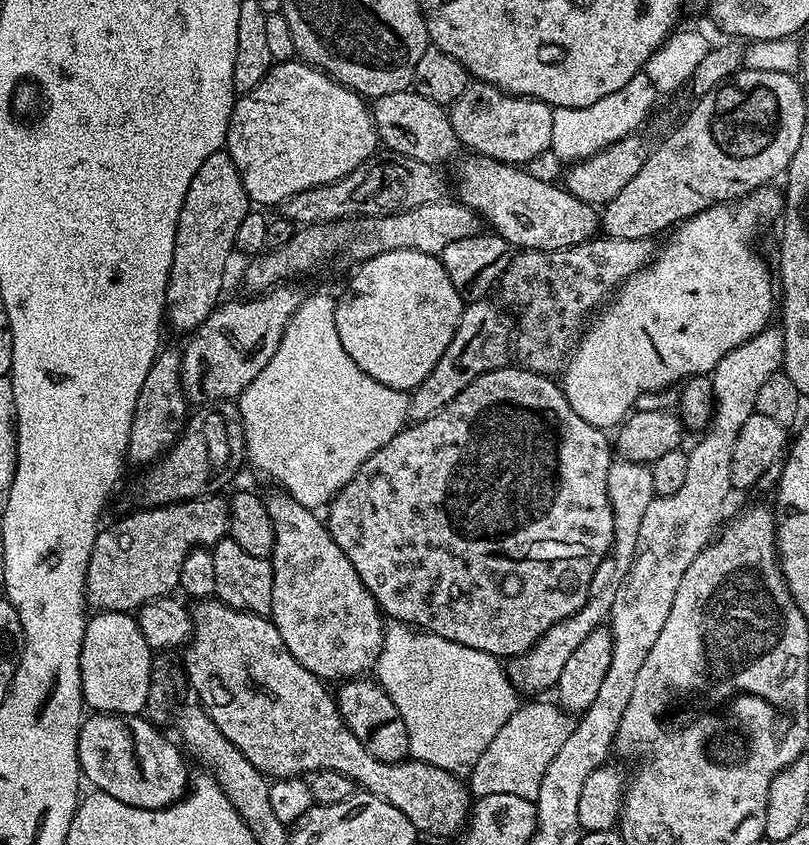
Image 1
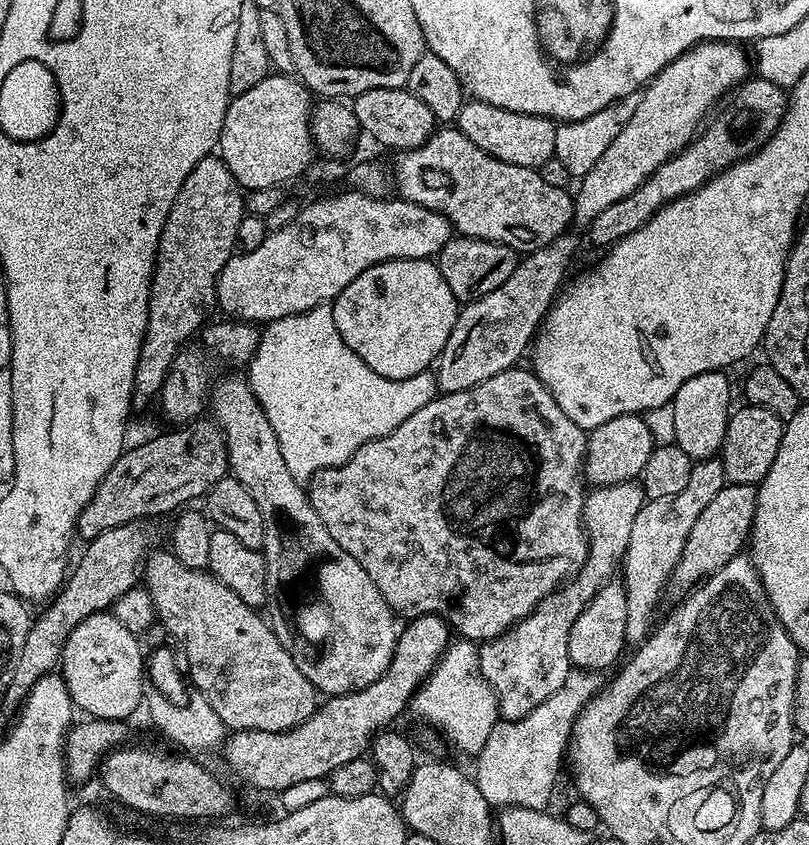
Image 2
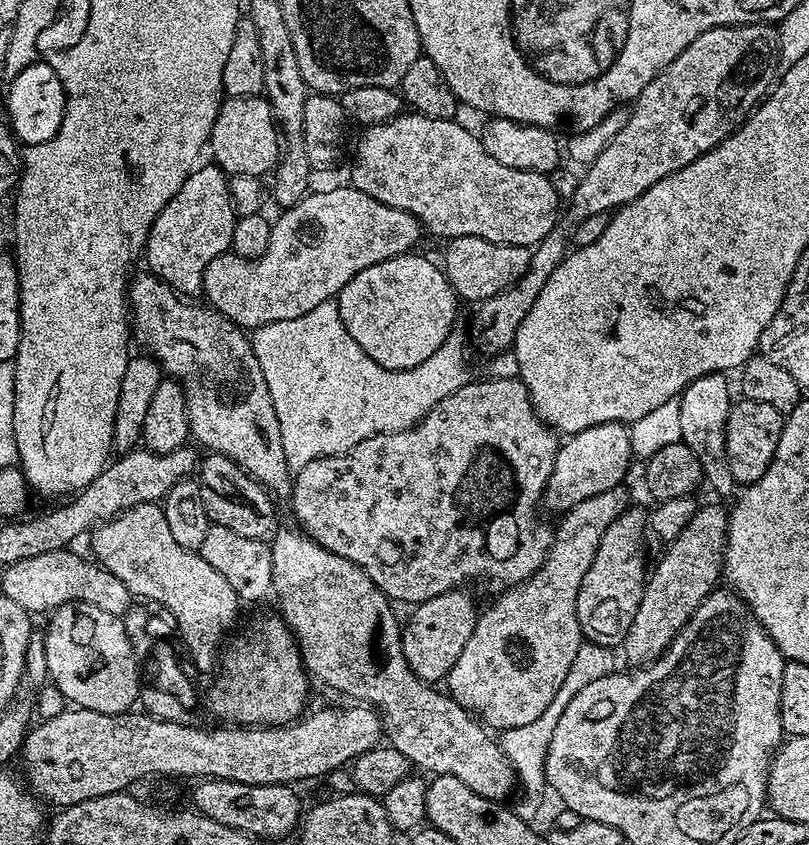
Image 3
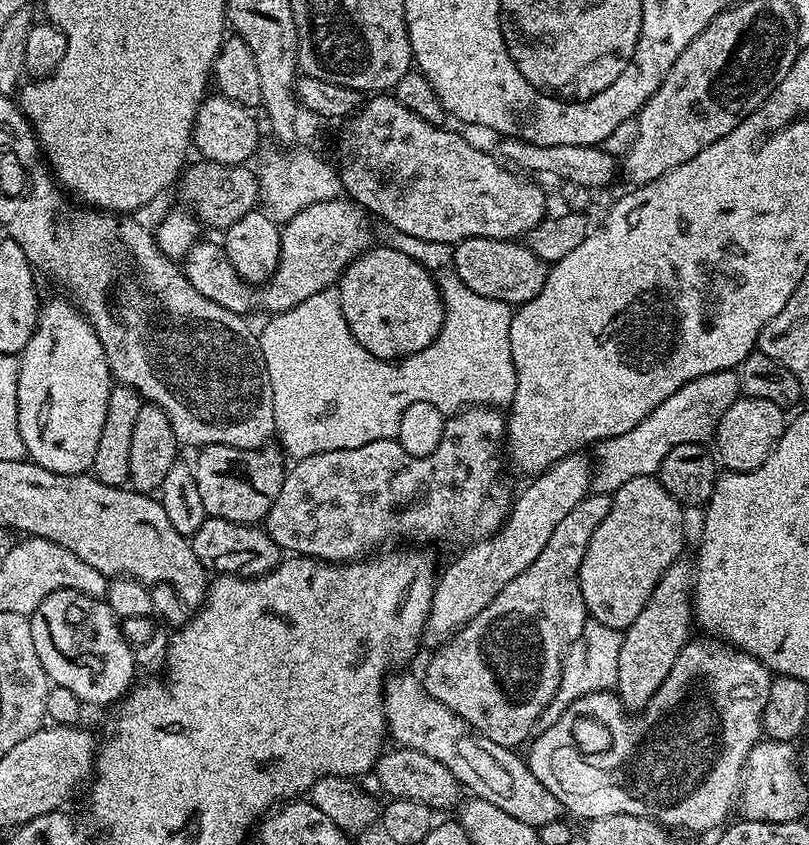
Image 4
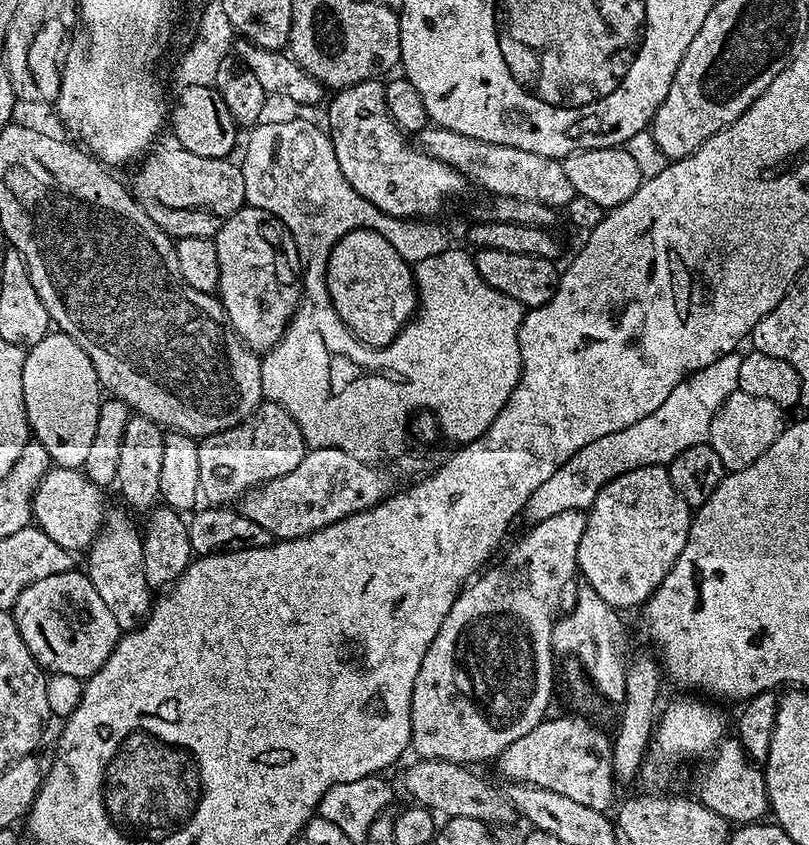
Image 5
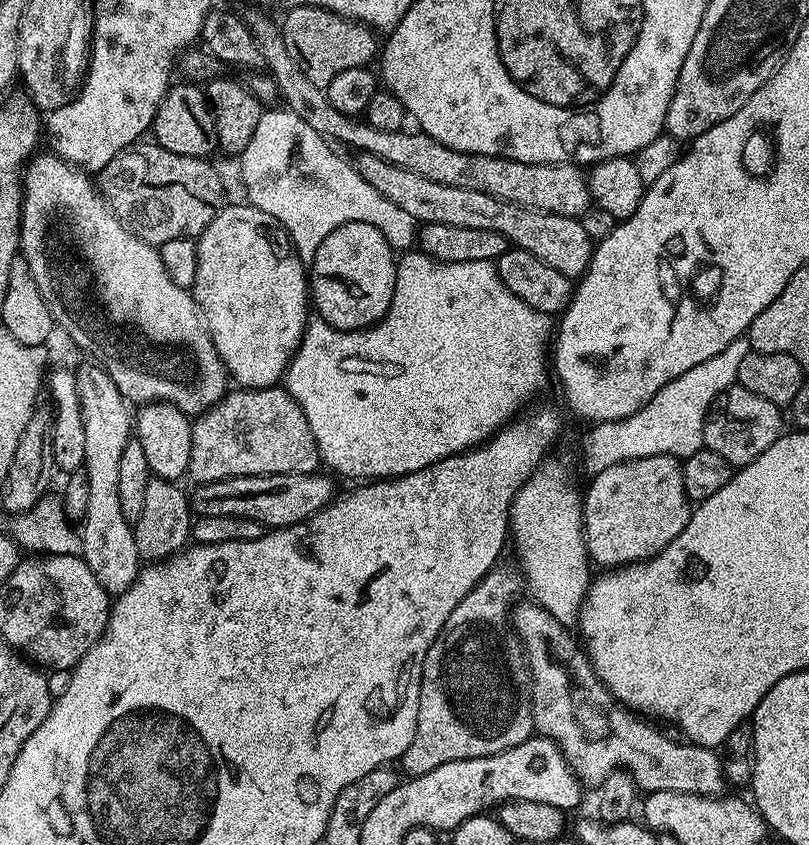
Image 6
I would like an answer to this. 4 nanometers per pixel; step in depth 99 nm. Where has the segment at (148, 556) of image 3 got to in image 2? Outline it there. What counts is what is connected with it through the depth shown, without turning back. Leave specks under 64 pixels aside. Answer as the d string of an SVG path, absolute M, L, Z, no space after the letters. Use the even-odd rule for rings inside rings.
M171 550L153 551L149 555L142 573L142 584L148 589L162 624L164 620L169 634L176 636L177 642L184 647L182 660L191 687L210 702L224 727L232 732L285 732L314 715L318 707L316 687L308 681L306 674L302 674L302 670L298 670L298 666L294 666L290 654L282 642L278 642L271 623L265 617L263 620L257 609L246 606L230 586L207 570L186 566Z

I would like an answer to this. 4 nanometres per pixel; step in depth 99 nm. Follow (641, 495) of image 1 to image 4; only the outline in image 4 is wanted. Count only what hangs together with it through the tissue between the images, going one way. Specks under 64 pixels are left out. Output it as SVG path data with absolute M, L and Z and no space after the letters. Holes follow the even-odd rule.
M593 491L585 496L582 502L578 502L578 506L574 506L574 510L570 510L570 514L566 514L566 518L562 518L562 522L558 522L558 526L554 526L554 534L550 534L550 542L546 542L542 554L538 554L538 558L534 558L534 562L529 568L522 570L522 574L518 574L518 578L514 578L514 582L502 586L502 590L494 598L494 602L490 602L480 614L470 618L470 622L465 628L461 628L451 640L439 645L435 649L436 653L433 654L432 661L428 664L428 669L422 672L424 688L430 696L434 697L438 702L442 702L442 706L454 710L454 714L461 716L471 728L475 728L478 732L483 732L484 735L490 738L490 742L498 742L498 746L515 749L520 746L516 744L522 743L524 739L527 741L537 727L539 716L558 690L560 685L560 661L563 660L568 645L574 643L584 633L584 625L589 623L590 620L582 598L582 590L580 589L582 558L586 554L586 546L590 542L594 530L598 530L598 522L602 522L602 518L606 518L611 505L611 495L598 491Z

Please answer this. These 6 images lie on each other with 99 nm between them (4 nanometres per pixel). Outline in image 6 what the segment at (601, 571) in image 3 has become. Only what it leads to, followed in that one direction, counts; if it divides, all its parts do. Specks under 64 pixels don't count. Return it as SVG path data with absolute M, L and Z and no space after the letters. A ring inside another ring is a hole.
M654 454L646 458L634 458L626 462L618 462L614 466L606 466L606 470L595 473L591 479L592 481L588 484L588 492L586 488L582 496L584 502L584 541L588 547L589 561L593 565L601 564L601 569L611 570L623 568L625 564L641 564L644 560L648 560L652 556L658 555L662 550L666 550L666 546L670 546L670 542L674 542L674 538L678 538L678 534L682 534L682 530L688 525L690 501L684 489L682 464L677 457L667 456L666 454Z

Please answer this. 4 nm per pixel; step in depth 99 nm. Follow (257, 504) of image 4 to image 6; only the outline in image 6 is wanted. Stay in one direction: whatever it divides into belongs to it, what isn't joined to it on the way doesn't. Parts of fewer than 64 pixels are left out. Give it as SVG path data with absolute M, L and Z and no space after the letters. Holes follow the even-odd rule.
M273 386L236 391L240 392L229 391L213 408L207 408L195 417L192 425L190 466L186 473L187 479L193 480L193 485L209 484L235 476L314 472L321 467L320 450L314 438L314 430L310 430L310 422L306 422L302 406L298 406L287 387Z

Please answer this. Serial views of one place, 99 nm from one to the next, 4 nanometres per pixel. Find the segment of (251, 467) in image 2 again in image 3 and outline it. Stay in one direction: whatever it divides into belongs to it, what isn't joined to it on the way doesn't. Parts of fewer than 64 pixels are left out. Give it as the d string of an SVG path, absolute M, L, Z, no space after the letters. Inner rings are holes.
M133 275L128 285L130 336L160 365L165 377L179 382L180 389L184 391L191 439L197 440L195 443L201 449L208 448L204 450L209 453L230 458L237 466L249 472L263 488L267 488L273 497L291 497L294 472L286 462L286 450L282 450L278 414L274 414L274 402L270 398L262 366L258 366L249 333L227 320L215 308L203 303L192 304L196 302L181 298L169 284L163 284L157 276L143 275ZM295 527L292 528L285 532L277 531L271 537L274 558L272 587L275 599L280 599L279 615L296 638L309 677L313 681L321 680L326 687L333 688L336 692L353 696L356 699L353 701L375 708L380 714L382 732L387 743L397 748L407 758L409 765L416 767L417 764L421 773L453 776L458 778L458 782L470 786L474 794L482 794L482 798L507 801L512 787L514 790L518 784L512 764L504 756L499 743L488 737L489 729L477 717L453 700L451 695L443 691L440 693L436 689L439 687L420 680L414 670L410 670L400 641L402 624L399 619L396 621L396 616L392 613L393 605L384 591L354 562L318 546L318 542L308 539Z

